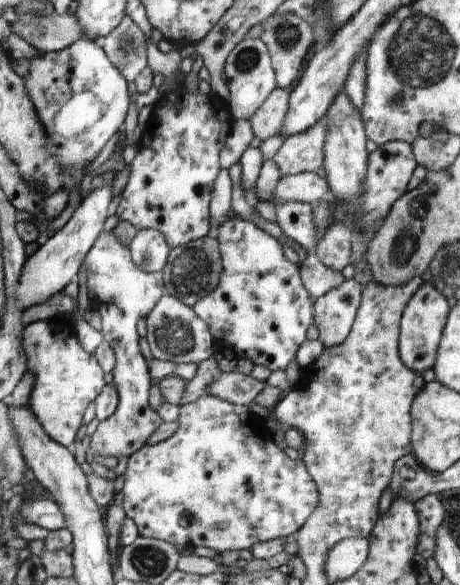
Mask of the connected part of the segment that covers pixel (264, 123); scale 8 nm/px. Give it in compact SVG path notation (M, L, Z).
M277 88L272 91L266 102L249 119L258 142L280 133L284 127L285 115L289 111L289 99L292 97L288 88Z

